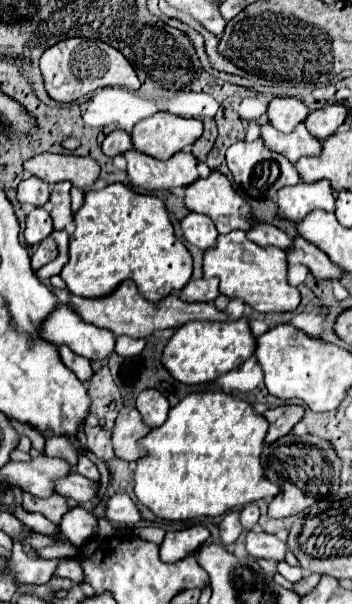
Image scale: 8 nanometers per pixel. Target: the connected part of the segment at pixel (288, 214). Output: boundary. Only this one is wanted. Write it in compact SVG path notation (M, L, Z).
M317 180L315 184L299 182L295 186L285 186L279 190L277 204L283 216L291 222L303 220L303 216L317 208L335 212L335 196L327 180Z

